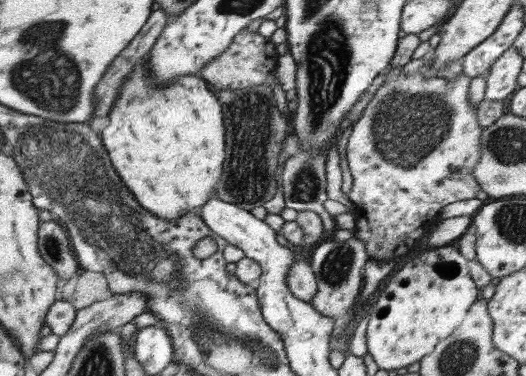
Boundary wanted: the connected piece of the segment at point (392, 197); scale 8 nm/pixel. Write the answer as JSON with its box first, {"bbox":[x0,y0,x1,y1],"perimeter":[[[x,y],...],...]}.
{"bbox":[345,72,482,262],"perimeter":[[[415,72],[412,76],[395,75],[395,78],[391,78],[391,80],[379,85],[379,88],[373,94],[373,98],[363,110],[362,117],[352,125],[347,145],[345,145],[345,161],[347,161],[347,167],[352,177],[351,188],[346,195],[355,209],[353,214],[355,218],[354,227],[356,229],[355,238],[365,244],[369,260],[377,260],[378,262],[398,261],[401,255],[407,253],[413,245],[421,241],[423,233],[436,222],[438,213],[444,205],[475,198],[475,194],[480,190],[479,184],[472,176],[472,169],[477,163],[479,156],[479,137],[481,137],[482,128],[479,127],[477,118],[475,118],[477,106],[473,106],[467,100],[469,82],[470,79],[463,74],[457,76],[453,81],[445,80],[438,76],[425,77],[421,72],[419,74]]]}

